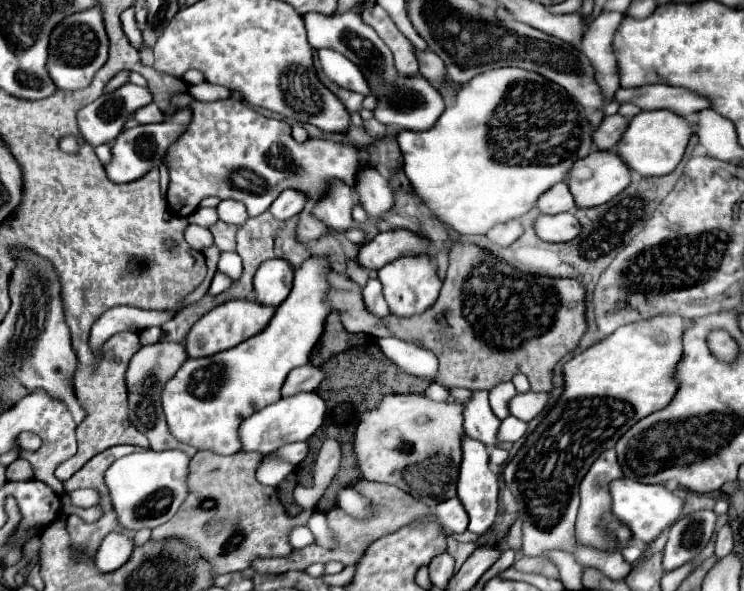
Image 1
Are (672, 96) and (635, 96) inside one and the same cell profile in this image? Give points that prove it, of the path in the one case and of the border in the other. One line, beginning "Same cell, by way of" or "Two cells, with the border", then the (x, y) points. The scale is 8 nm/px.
Same cell, by way of (653, 100)

